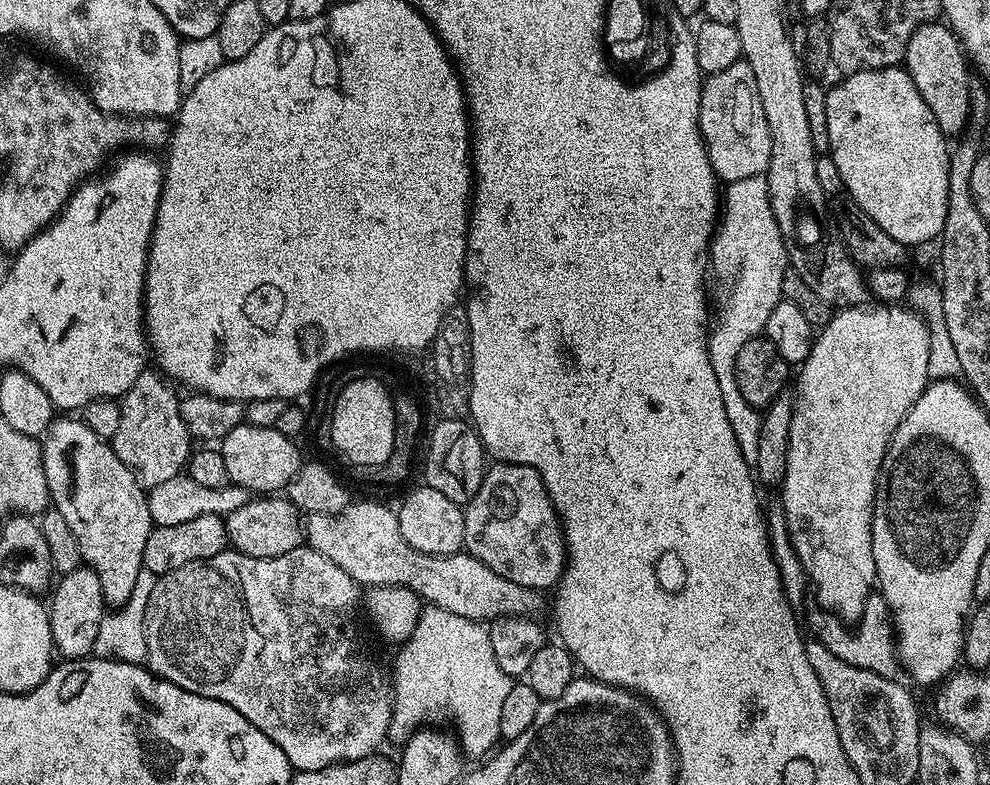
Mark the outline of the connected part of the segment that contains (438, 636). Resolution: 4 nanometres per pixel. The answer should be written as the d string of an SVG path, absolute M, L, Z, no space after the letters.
M428 606L421 611L414 634L399 645L397 652L400 653L396 656L396 684L394 680L387 739L404 742L417 730L431 725L428 724L431 720L449 720L456 727L454 736L465 757L487 757L497 747L496 740L501 739L498 718L502 715L506 694L510 694L514 683L513 677L506 675L494 658L494 646L490 646L487 627L481 621L462 618L462 614L450 614L450 610Z

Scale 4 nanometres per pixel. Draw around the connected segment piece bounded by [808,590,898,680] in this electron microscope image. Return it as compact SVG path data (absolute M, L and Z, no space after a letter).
M873 590L868 596L868 602L864 606L864 614L858 621L860 629L851 632L849 625L835 616L833 612L827 612L824 608L813 606L808 612L808 628L812 636L817 640L819 647L825 652L835 654L842 658L842 662L850 662L850 666L858 666L870 670L887 680L893 679L898 672L898 644L894 639L894 625L892 622L892 609L888 607L879 591Z

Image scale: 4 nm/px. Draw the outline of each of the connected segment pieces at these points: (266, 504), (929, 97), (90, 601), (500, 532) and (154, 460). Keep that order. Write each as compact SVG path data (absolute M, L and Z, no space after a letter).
M264 494L248 499L244 506L226 516L224 525L228 531L229 545L250 558L281 556L301 547L306 540L306 524L300 509L280 494Z
M929 22L918 26L918 30L914 30L914 34L906 46L902 64L908 77L914 82L918 94L922 94L922 102L926 102L926 106L930 106L930 114L934 114L934 122L938 122L945 137L952 138L963 133L969 123L967 120L970 64L959 40L947 23Z
M87 566L65 572L55 581L51 596L52 601L47 601L46 607L53 649L59 655L61 652L62 655L68 656L64 658L69 661L87 657L92 652L94 642L98 638L98 626L106 614L102 582L98 582L98 574L94 574L94 570Z
M496 462L485 471L482 486L478 486L478 494L464 508L464 548L469 556L478 558L494 574L502 574L519 588L555 589L564 573L566 563L566 545L564 530L560 526L560 518L556 515L556 507L552 505L550 494L542 482L542 478L529 464L506 464Z
M145 370L133 384L128 385L128 391L119 401L122 418L118 421L118 434L112 436L110 443L118 458L136 475L136 480L145 490L183 473L194 448L186 422L182 422L181 397L176 396L175 390L159 371Z

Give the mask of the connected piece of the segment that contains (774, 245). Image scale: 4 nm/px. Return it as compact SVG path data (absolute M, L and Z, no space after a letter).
M767 175L751 176L741 180L731 181L728 188L722 192L722 219L718 229L710 241L710 260L716 264L736 264L736 281L732 284L732 293L724 304L724 313L720 316L720 322L711 329L708 337L708 353L710 362L714 366L714 374L718 378L718 390L722 390L722 406L726 406L726 418L730 418L730 426L734 430L734 438L738 438L738 446L742 450L742 458L749 466L755 466L758 462L758 434L762 434L762 416L757 409L742 398L742 390L738 390L736 381L736 359L738 350L746 346L746 342L757 339L764 332L766 322L770 318L774 306L784 296L784 277L789 275L790 261L788 248L784 245L784 239L780 233L778 222L774 218L772 204L768 200Z

